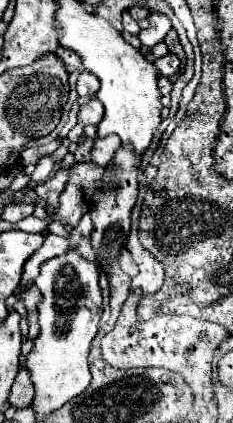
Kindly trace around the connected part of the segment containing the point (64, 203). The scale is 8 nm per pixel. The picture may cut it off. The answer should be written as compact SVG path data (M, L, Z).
M75 163L69 169L69 181L61 195L61 205L57 207L51 220L65 221L69 227L75 227L81 217L91 209L91 199L103 181L103 167L95 163Z

